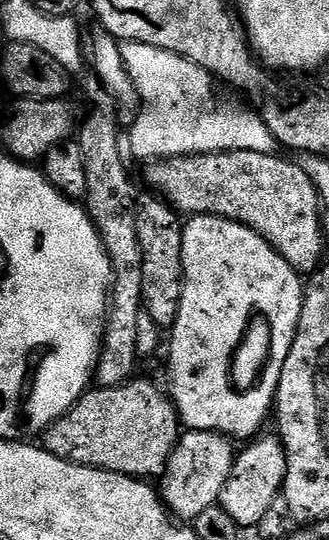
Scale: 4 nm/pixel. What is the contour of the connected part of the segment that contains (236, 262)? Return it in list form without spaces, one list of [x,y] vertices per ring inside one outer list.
[[[193,215],[183,225],[183,263],[185,264],[185,286],[181,292],[181,306],[177,320],[171,326],[173,338],[169,341],[169,381],[173,384],[171,400],[176,408],[180,424],[186,430],[213,429],[230,439],[245,437],[253,439],[262,432],[261,424],[270,420],[275,409],[279,379],[283,375],[283,360],[287,349],[281,343],[274,344],[272,356],[265,364],[260,380],[253,388],[238,392],[230,380],[230,365],[233,355],[240,347],[248,330],[249,323],[255,317],[253,309],[265,305],[268,301],[277,301],[285,309],[285,325],[289,331],[296,330],[297,320],[301,318],[303,300],[303,281],[289,264],[268,245],[255,231],[237,221],[228,221],[226,217]]]

